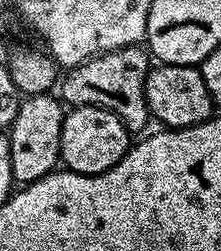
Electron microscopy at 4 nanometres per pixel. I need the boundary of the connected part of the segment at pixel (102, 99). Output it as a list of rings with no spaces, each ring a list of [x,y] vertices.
[[[142,45],[126,46],[120,50],[99,54],[79,66],[70,67],[64,73],[67,75],[64,78],[62,75],[61,78],[61,84],[63,80],[62,101],[71,106],[100,106],[120,118],[128,132],[143,129],[146,131],[149,111],[143,85],[149,69],[147,58],[149,59],[148,51]]]

